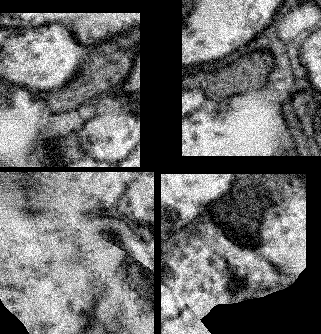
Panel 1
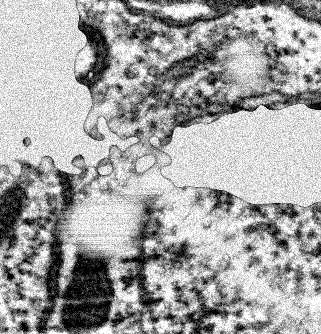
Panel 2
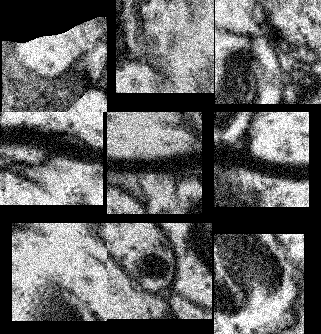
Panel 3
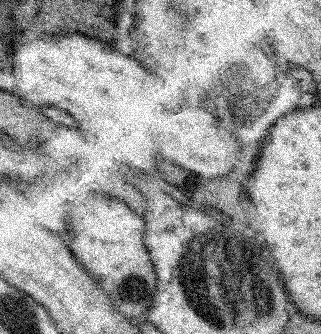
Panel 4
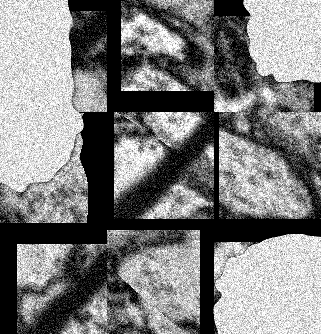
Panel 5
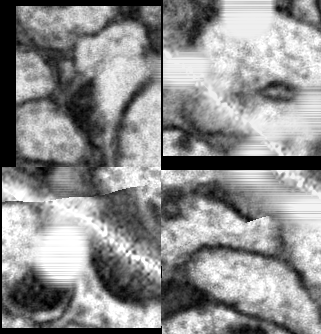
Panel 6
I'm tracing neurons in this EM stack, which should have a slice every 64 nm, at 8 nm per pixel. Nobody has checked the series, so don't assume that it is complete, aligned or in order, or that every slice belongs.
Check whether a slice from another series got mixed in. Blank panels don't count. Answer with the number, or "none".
2

